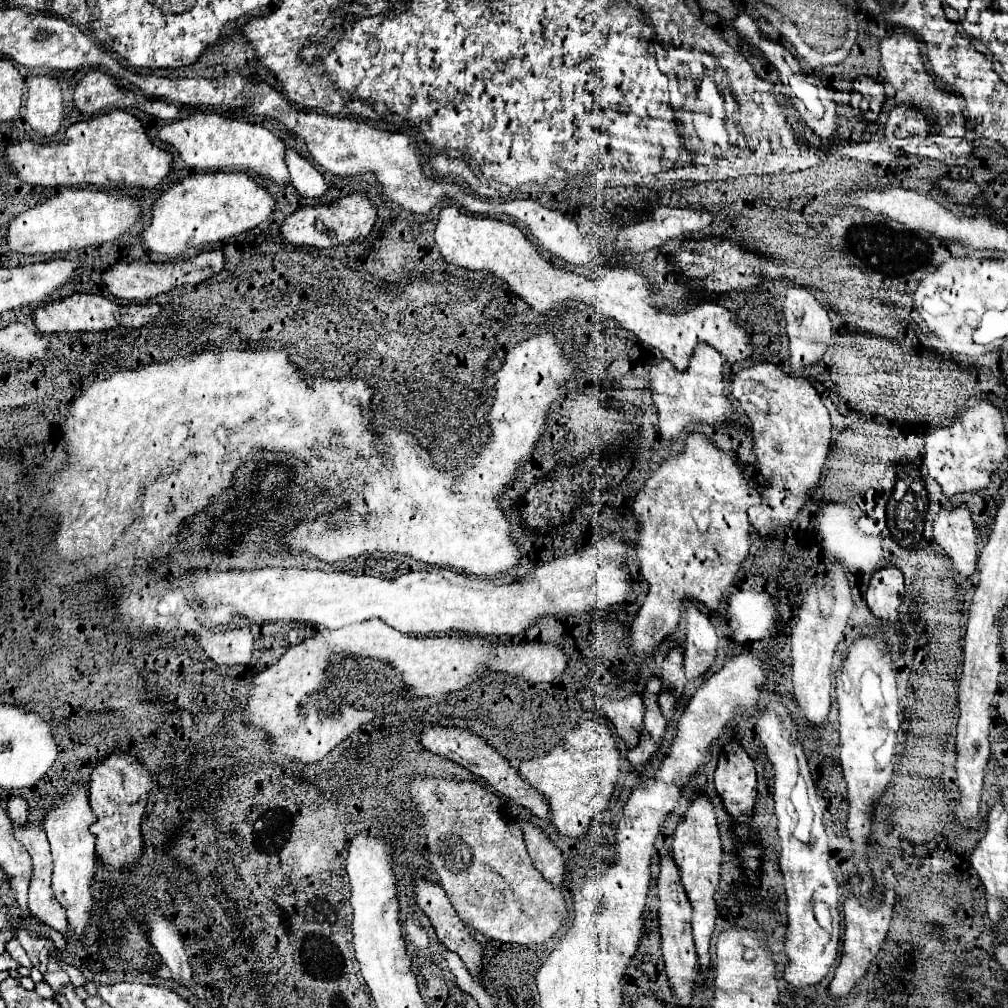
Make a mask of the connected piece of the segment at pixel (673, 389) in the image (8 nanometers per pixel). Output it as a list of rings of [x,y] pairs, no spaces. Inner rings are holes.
[[[708,347],[704,349],[704,367],[696,367],[702,365],[700,355],[698,361],[696,355],[690,357],[690,363],[684,371],[676,371],[676,367],[668,363],[668,359],[650,365],[650,391],[660,417],[660,433],[666,441],[678,439],[678,435],[692,423],[716,425],[736,421],[730,395],[726,393],[726,385],[722,381],[722,363],[722,355],[714,347]]]

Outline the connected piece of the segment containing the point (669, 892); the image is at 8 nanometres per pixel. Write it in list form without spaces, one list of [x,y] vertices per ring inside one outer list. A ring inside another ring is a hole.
[[[664,853],[660,859],[656,891],[658,891],[658,905],[660,905],[658,921],[660,921],[660,937],[662,937],[662,955],[666,963],[666,973],[672,983],[674,1003],[678,1007],[690,1007],[692,987],[694,987],[694,977],[696,977],[694,967],[698,963],[698,955],[694,951],[694,937],[692,937],[692,907],[680,881],[680,869],[670,853]]]

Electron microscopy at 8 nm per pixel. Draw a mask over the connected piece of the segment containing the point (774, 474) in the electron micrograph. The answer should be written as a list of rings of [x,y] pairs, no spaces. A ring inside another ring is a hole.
[[[768,361],[740,369],[730,381],[730,391],[750,419],[754,455],[766,481],[758,513],[750,515],[752,523],[760,535],[782,535],[820,479],[832,443],[828,409],[808,379],[792,377]]]

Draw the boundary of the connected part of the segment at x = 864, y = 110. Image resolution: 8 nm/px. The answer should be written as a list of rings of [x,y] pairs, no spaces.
[[[858,77],[852,83],[850,91],[850,105],[858,117],[864,119],[876,119],[878,111],[882,109],[882,103],[886,99],[886,91],[880,83],[876,83],[870,77]]]

